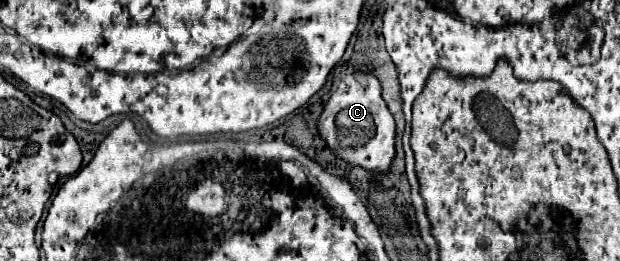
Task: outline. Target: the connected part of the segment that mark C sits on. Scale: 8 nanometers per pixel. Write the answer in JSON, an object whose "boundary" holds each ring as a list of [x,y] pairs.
{"boundary":[[[362,71],[346,75],[324,105],[318,119],[318,135],[344,163],[388,175],[396,157],[396,123],[380,93],[380,81],[374,75]]]}

